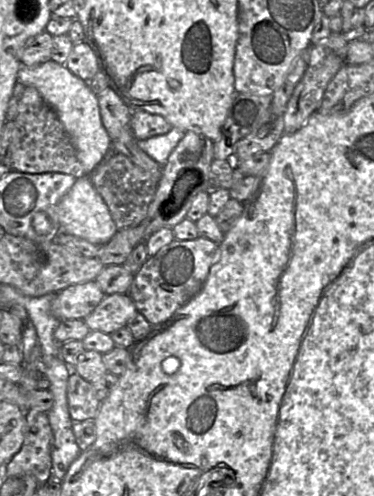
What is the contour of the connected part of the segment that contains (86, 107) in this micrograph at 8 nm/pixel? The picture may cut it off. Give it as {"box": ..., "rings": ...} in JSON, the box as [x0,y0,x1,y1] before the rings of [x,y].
{"box":[17,60,112,175],"rings":[[[53,60],[31,67],[22,65],[17,74],[17,81],[25,87],[35,87],[53,109],[75,148],[85,175],[90,175],[112,149],[112,140],[103,126],[98,96],[91,90],[89,81],[80,79],[64,64]]]}

